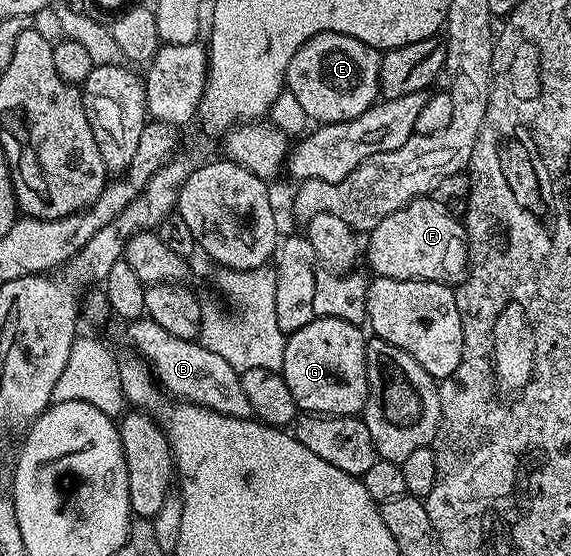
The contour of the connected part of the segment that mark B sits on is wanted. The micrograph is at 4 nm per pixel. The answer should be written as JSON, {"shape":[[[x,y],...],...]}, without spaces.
{"shape":[[[146,317],[128,322],[126,327],[128,341],[140,351],[136,352],[151,368],[160,388],[168,396],[185,403],[195,403],[198,407],[208,407],[229,417],[252,418],[249,397],[245,397],[245,389],[241,389],[240,372],[235,371],[233,365],[218,353],[205,349],[194,339],[173,337],[173,333],[161,329],[161,325]]]}

